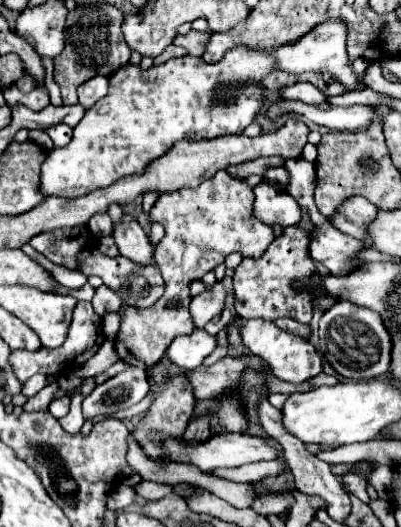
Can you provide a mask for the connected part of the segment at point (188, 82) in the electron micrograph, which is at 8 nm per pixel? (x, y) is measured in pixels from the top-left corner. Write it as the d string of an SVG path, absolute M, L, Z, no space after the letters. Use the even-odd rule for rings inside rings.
M337 20L319 24L313 28L303 40L297 40L295 44L287 48L277 48L275 52L251 52L247 48L233 48L223 56L219 64L207 64L203 58L195 56L183 56L183 58L173 58L161 66L151 66L149 70L141 70L139 66L125 64L111 76L109 82L109 94L99 100L95 106L91 106L83 120L75 126L73 138L67 146L63 148L53 148L47 154L47 160L41 166L41 180L39 180L39 192L43 196L59 196L59 198L77 198L85 196L91 190L97 188L107 188L113 182L141 172L151 160L163 156L175 140L183 140L187 136L195 136L195 140L203 138L215 138L215 136L225 136L225 134L239 134L243 132L263 108L263 96L261 96L261 86L257 84L259 78L267 76L267 72L273 72L275 68L287 70L291 74L301 74L301 72L329 72L333 74L347 90L353 90L357 82L363 82L363 74L355 74L349 58L347 58L347 48L345 48L345 28ZM225 90L235 90L233 96L225 96Z

